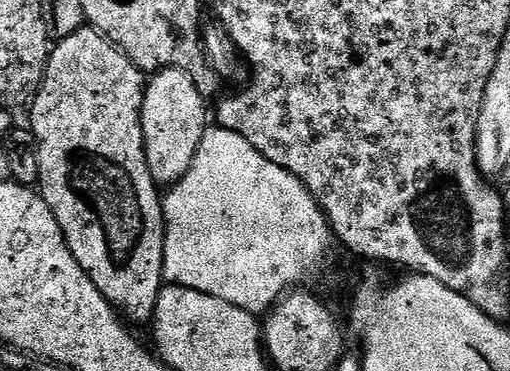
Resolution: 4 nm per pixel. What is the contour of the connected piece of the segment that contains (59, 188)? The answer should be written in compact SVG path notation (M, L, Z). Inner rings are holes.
M83 27L51 48L42 86L29 106L28 127L38 140L37 184L58 220L76 263L84 267L92 283L96 283L119 314L150 323L164 288L166 216L162 213L159 186L148 171L144 151L142 100L145 94L142 70L98 30Z

